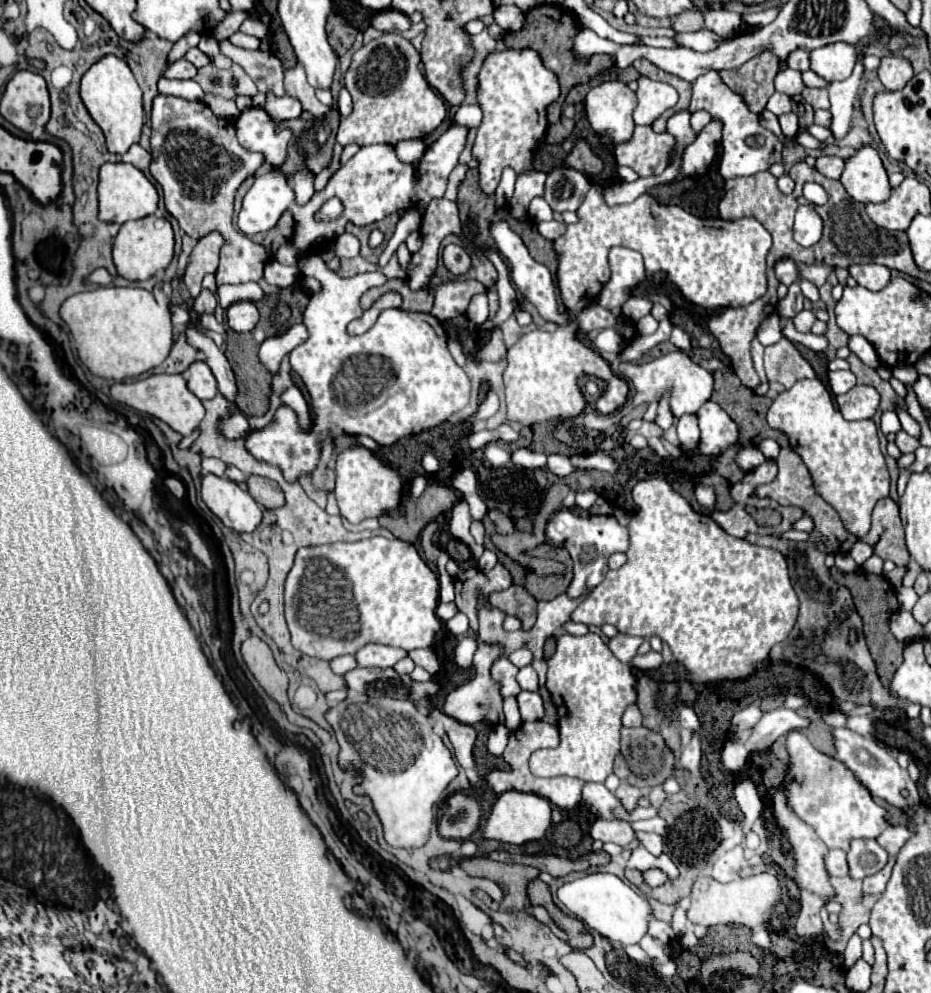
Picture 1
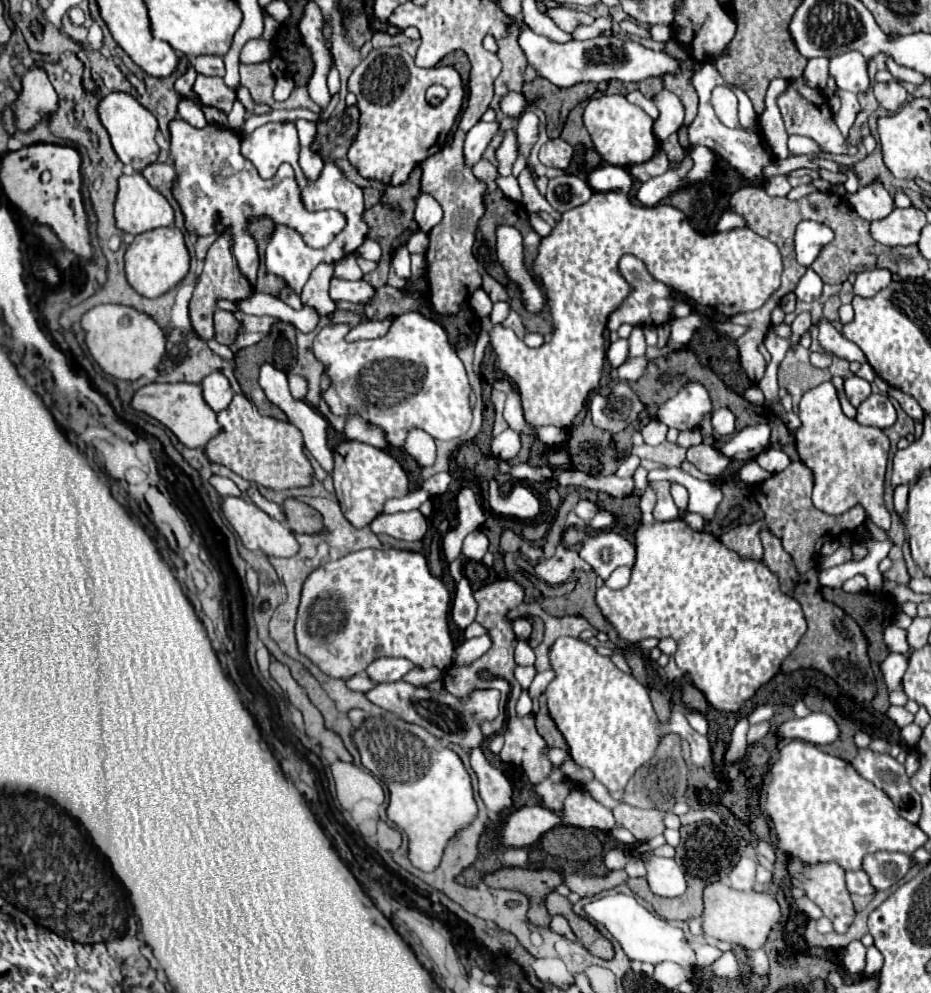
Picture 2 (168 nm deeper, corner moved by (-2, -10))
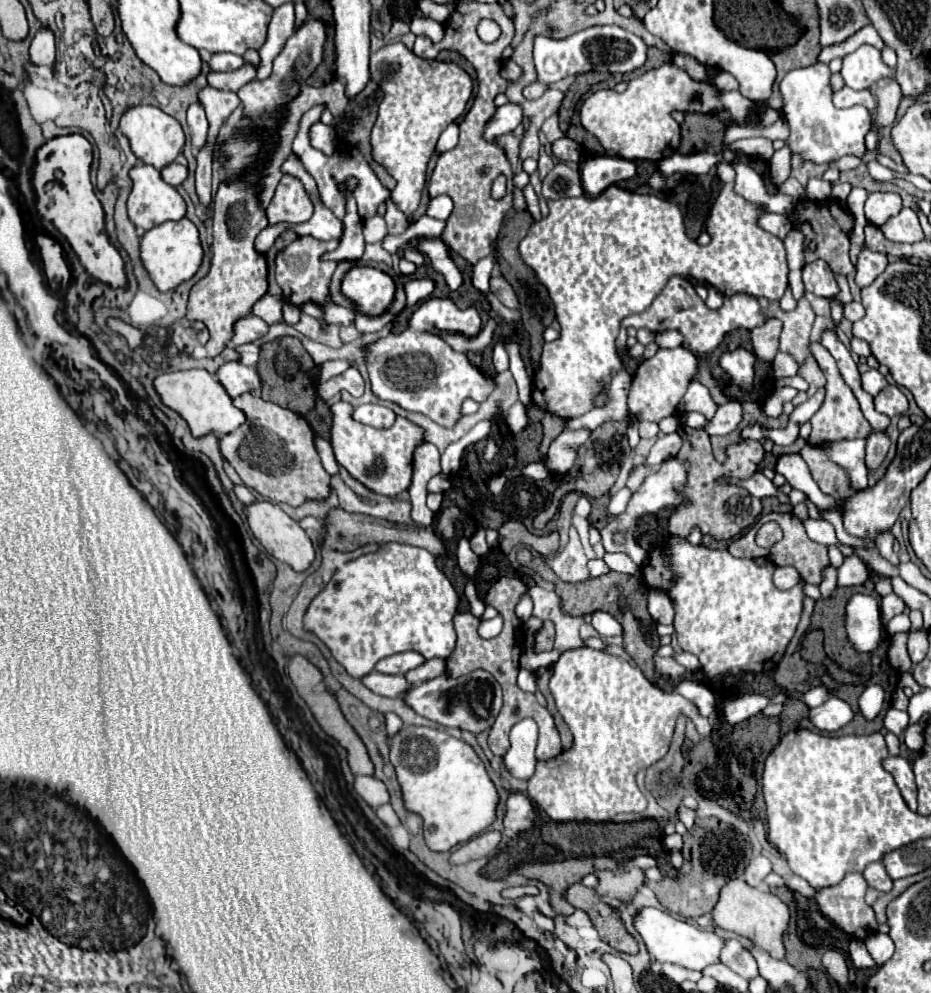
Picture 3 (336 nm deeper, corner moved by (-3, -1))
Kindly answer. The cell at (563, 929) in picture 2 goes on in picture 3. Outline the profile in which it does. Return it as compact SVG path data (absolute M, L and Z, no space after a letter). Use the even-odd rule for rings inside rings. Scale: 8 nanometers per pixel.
M576 909L572 915L568 915L568 917L566 917L566 923L568 923L570 927L590 927L590 925L592 925L590 919L588 919L588 915L586 915L584 911L580 911L580 909Z

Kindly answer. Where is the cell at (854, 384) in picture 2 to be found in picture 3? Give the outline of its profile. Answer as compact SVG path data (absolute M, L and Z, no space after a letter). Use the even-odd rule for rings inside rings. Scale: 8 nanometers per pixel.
M868 369L866 373L862 373L860 381L862 381L862 389L870 395L878 395L888 385L884 375L880 375L880 371L876 371L876 369Z

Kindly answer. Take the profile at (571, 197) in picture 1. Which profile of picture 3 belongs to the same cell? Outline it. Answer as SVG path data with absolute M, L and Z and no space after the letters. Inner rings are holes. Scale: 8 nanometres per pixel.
M566 163L554 165L554 169L542 181L542 195L546 199L562 199L562 197L582 197L584 187L580 181L580 173Z

